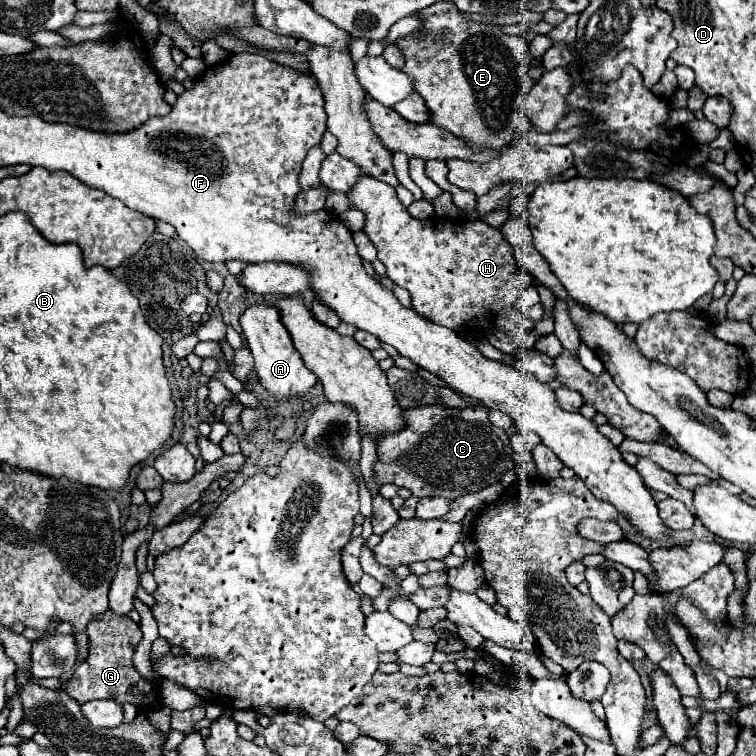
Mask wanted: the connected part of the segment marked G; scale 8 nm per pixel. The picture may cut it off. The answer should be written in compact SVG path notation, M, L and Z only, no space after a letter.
M104 612L98 616L98 620L92 620L88 624L88 656L82 664L78 664L74 676L64 682L64 692L72 696L74 700L114 700L116 704L134 704L140 712L148 712L162 704L160 694L156 692L156 686L142 678L140 672L132 664L132 656L136 652L136 646L142 640L142 630L136 622L132 622L128 616L118 616L114 612Z

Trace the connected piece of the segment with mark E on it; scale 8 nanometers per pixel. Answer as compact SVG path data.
M436 2L436 4L428 6L426 10L422 10L420 16L422 16L422 20L424 20L422 32L426 32L426 38L422 38L422 40L412 40L410 36L406 36L406 38L400 38L396 44L398 44L398 48L400 48L400 50L404 52L404 56L406 56L406 66L404 66L402 70L404 70L408 76L412 76L412 80L414 80L414 90L422 96L422 100L424 100L428 112L430 112L430 122L432 122L434 126L438 126L438 128L442 128L442 130L446 130L446 132L458 136L460 140L464 140L472 152L480 152L480 150L484 150L484 148L502 150L502 148L508 146L514 138L520 138L520 134L526 134L526 132L530 130L530 124L528 124L528 118L526 118L526 114L524 114L524 110L522 110L520 106L524 104L524 98L526 98L528 90L534 86L534 80L532 80L530 74L528 74L528 66L524 64L524 60L526 60L526 56L528 56L528 42L526 42L526 38L522 38L522 36L508 36L508 34L500 32L496 24L476 24L476 22L464 20L464 18L460 16L460 10L458 10L452 2Z

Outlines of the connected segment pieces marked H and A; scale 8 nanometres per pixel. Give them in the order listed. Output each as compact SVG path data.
M360 176L358 184L346 196L352 208L366 214L364 232L376 246L378 260L386 266L388 278L410 292L412 306L420 316L430 318L440 326L452 328L456 332L468 332L470 330L470 326L466 326L468 318L492 320L500 316L500 312L512 306L518 294L532 284L530 274L518 268L518 262L514 260L514 252L510 252L510 244L506 244L506 238L502 236L502 232L498 228L488 226L482 220L438 218L438 216L416 220L398 202L394 188L388 184L382 184L380 180L374 180L372 176Z
M252 304L246 308L246 312L240 316L240 326L244 330L244 338L246 338L246 346L250 348L256 364L254 364L254 372L262 384L262 388L274 396L276 400L290 400L296 396L304 396L310 392L310 388L318 382L316 374L310 372L298 350L294 348L290 334L286 332L284 324L280 322L280 312L272 306L266 304Z

